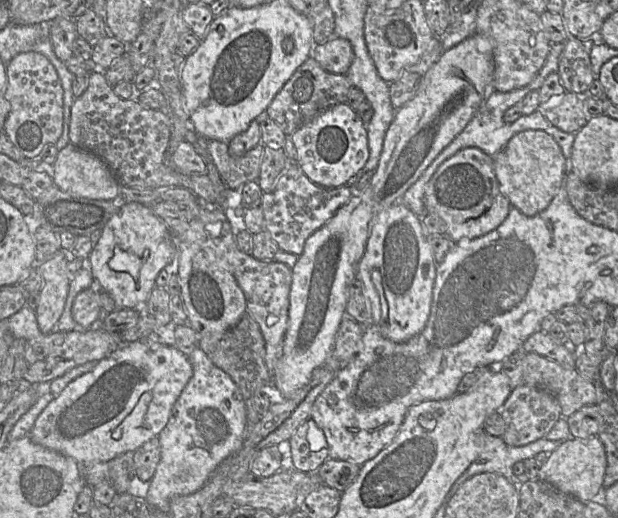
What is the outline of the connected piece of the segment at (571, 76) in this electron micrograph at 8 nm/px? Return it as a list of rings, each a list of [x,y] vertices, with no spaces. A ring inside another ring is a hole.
[[[567,39],[558,60],[558,74],[565,92],[588,94],[588,88],[596,78],[593,74],[590,53],[591,39]]]

